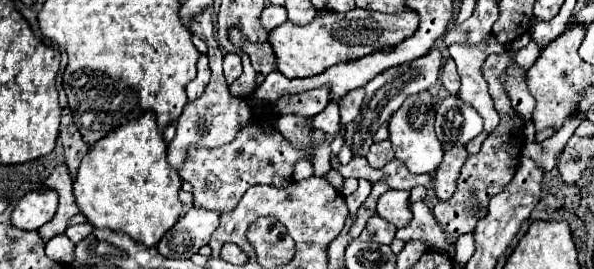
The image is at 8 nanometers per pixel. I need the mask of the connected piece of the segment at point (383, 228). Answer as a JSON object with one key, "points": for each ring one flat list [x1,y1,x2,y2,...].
{"points":[[379,215,371,217,371,221,367,223,367,227,363,229,363,233,359,235,361,241,375,241,375,243,385,243,389,245,395,237,395,225,391,225,389,221,381,219]]}

